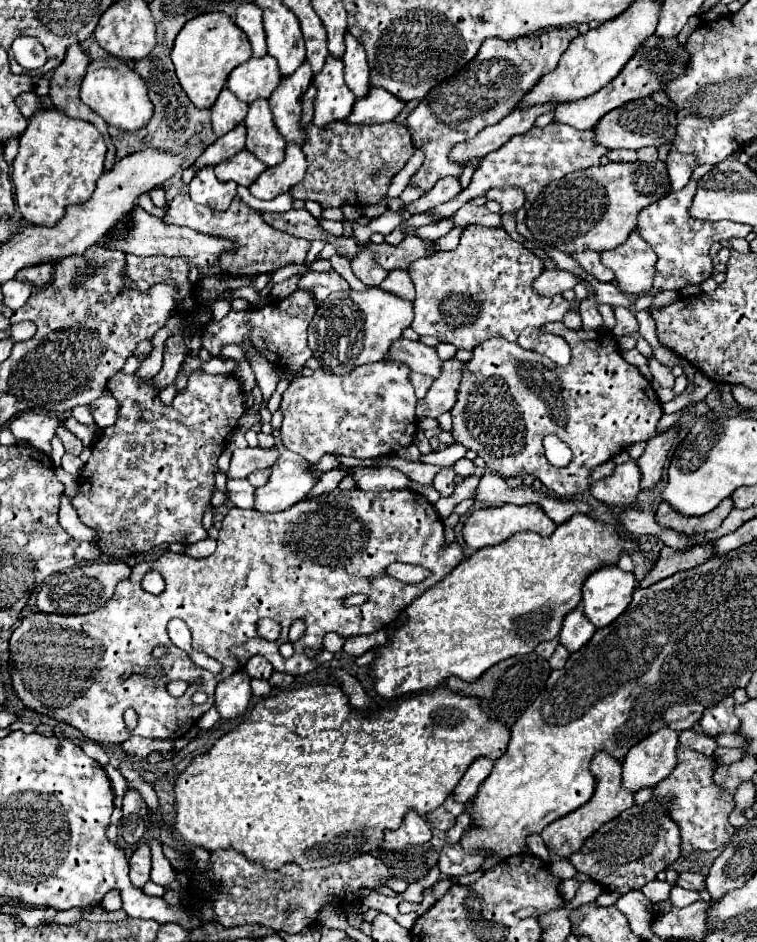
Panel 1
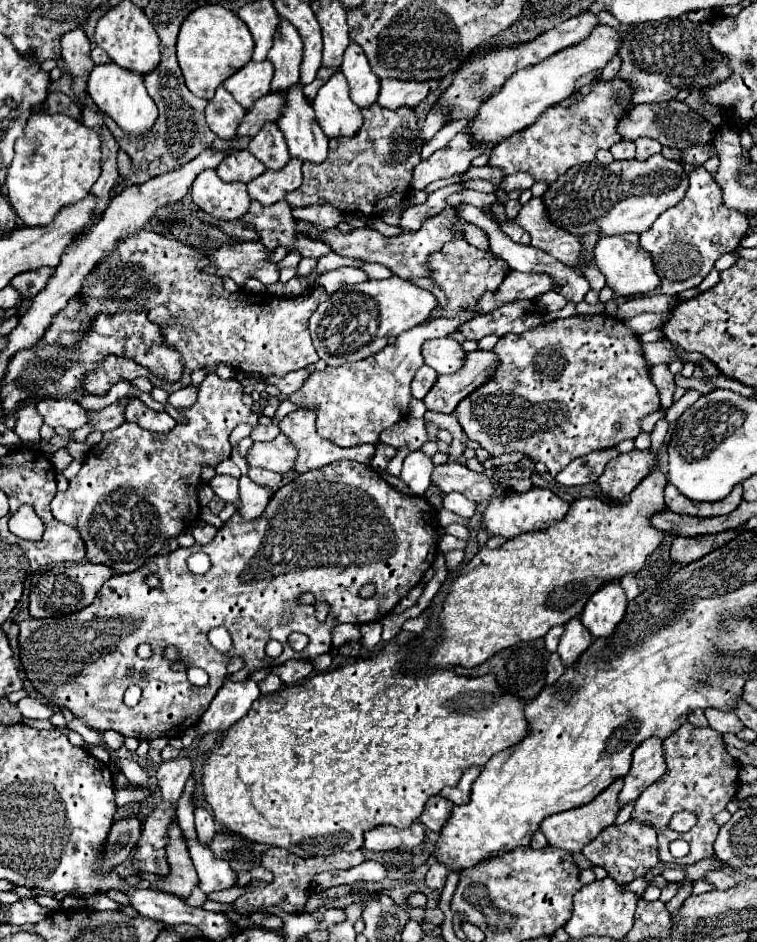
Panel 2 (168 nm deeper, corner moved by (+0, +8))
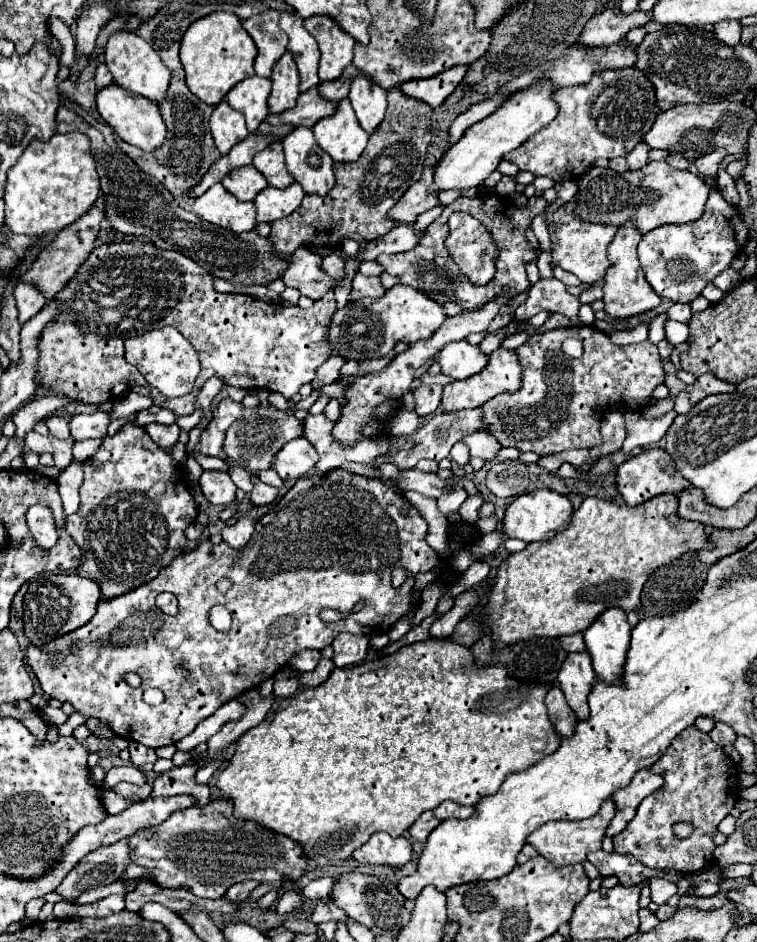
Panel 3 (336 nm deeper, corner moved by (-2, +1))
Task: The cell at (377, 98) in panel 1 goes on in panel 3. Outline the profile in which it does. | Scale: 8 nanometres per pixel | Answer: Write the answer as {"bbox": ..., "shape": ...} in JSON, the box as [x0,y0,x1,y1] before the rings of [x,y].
{"bbox":[399,67,469,109],"shape":[[[451,67],[451,71],[443,71],[443,75],[435,75],[431,79],[421,79],[421,81],[407,81],[399,87],[409,97],[421,99],[435,109],[455,91],[455,87],[465,77],[467,69],[469,67]]]}

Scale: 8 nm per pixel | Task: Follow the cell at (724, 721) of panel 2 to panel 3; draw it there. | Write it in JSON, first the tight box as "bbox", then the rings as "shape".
{"bbox":[709,723,737,747],"shape":[[[715,723],[715,727],[709,731],[709,737],[711,737],[713,743],[717,743],[719,747],[733,745],[735,739],[737,739],[735,731],[733,731],[729,725],[725,725],[725,723]]]}

